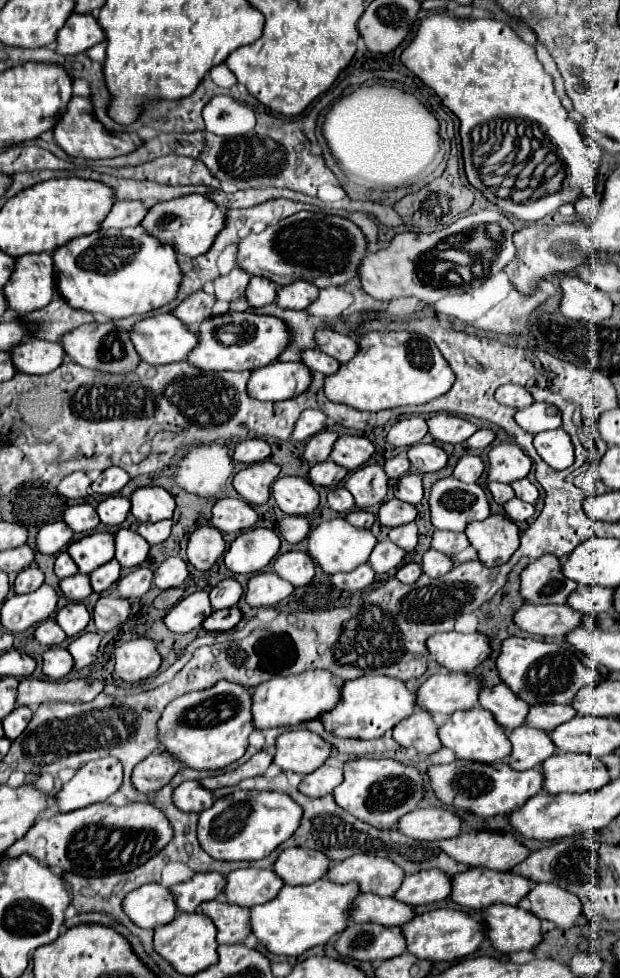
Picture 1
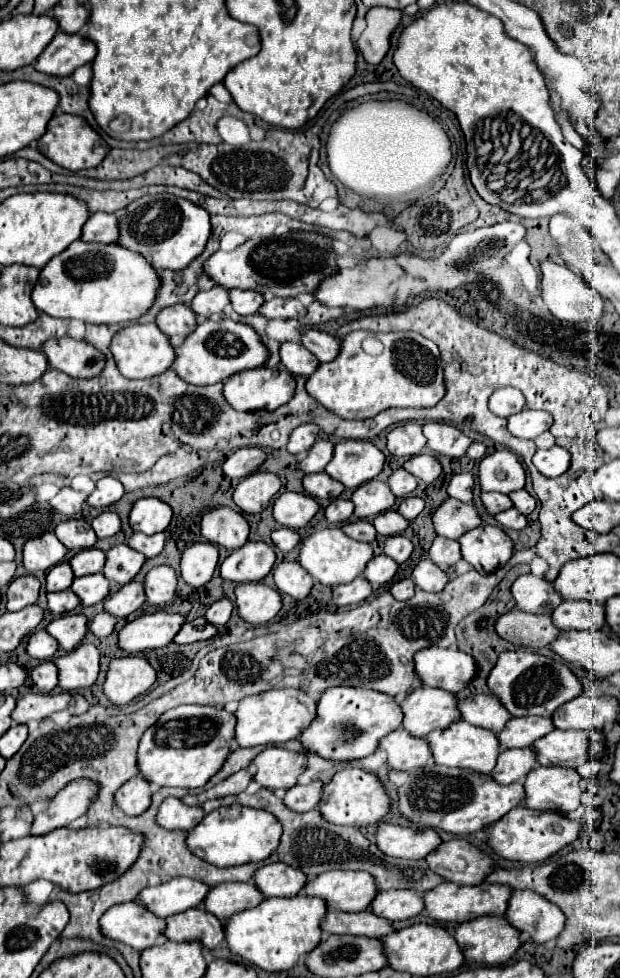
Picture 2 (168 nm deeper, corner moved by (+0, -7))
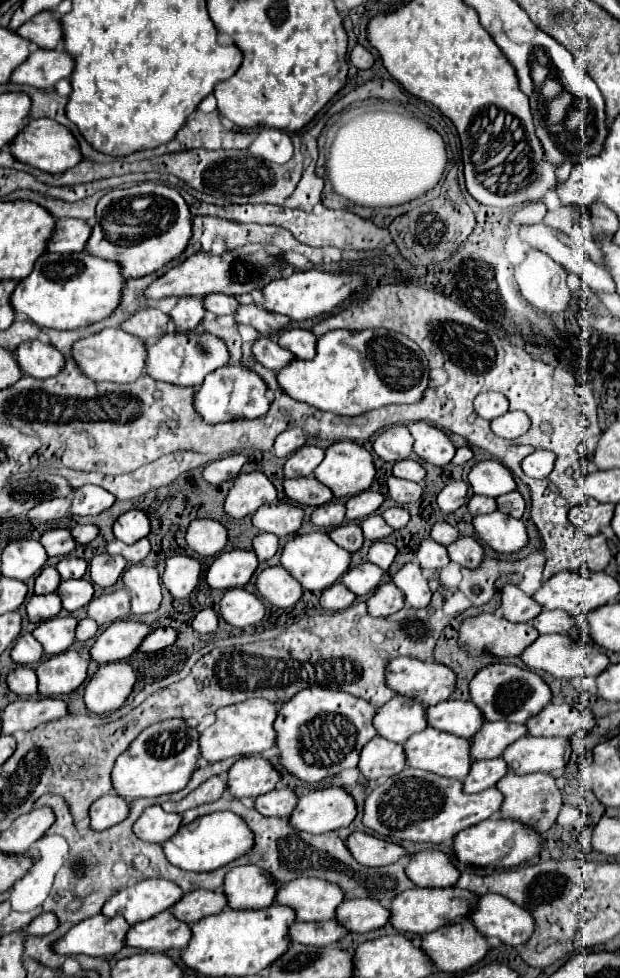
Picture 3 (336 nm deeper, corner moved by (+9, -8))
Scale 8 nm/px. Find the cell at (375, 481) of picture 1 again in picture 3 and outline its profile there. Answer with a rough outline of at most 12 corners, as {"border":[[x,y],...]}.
{"border":[[362,491],[346,501],[346,519],[362,521],[384,501],[380,491]]}

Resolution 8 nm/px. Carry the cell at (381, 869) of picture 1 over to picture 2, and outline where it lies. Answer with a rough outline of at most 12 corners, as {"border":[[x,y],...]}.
{"border":[[331,870],[303,894],[329,910],[361,912],[377,886],[367,872]]}

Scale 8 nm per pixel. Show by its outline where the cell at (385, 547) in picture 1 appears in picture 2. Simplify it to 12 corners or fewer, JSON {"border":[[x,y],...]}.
{"border":[[385,554],[369,560],[361,576],[373,588],[391,582],[397,564]]}

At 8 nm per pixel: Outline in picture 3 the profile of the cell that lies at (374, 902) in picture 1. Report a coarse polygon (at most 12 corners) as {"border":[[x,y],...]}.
{"border":[[336,919],[290,927],[292,943],[326,947],[348,935]]}

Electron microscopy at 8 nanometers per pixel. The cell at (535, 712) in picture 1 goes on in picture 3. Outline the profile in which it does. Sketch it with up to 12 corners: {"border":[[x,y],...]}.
{"border":[[482,725],[472,737],[476,761],[500,757],[506,745],[524,737],[526,725]]}

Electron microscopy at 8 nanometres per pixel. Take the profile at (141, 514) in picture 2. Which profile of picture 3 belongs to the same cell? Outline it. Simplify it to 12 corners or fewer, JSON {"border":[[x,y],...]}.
{"border":[[126,511],[114,535],[128,545],[150,533],[148,513]]}

